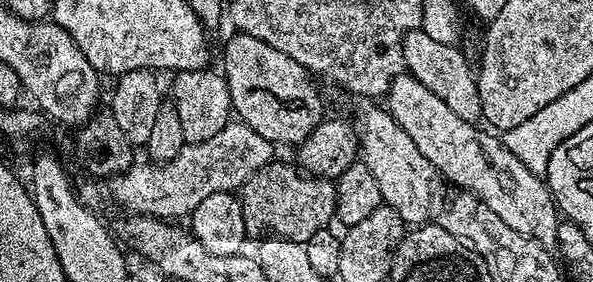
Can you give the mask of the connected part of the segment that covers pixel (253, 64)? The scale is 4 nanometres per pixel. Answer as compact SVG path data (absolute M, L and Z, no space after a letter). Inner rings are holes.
M240 32L225 46L223 75L230 90L232 113L259 136L274 144L296 147L323 120L321 98L312 86L309 71L290 64L288 56Z

